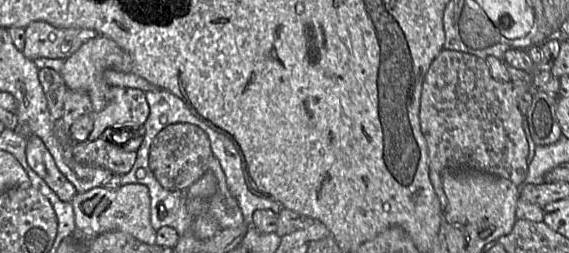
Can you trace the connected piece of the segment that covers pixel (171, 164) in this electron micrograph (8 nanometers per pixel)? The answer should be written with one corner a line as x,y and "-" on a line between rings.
175,123
164,127
154,137
149,149
149,168
163,188
186,191
208,170
213,155
209,138
199,126

